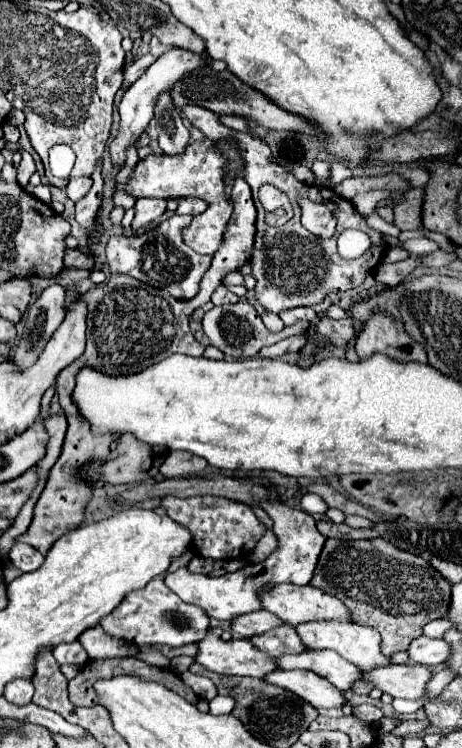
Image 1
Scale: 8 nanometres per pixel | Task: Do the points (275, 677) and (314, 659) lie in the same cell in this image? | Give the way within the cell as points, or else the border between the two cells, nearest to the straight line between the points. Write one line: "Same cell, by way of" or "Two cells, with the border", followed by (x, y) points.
Two cells, with the border (280, 669), (310, 670), (343, 691)

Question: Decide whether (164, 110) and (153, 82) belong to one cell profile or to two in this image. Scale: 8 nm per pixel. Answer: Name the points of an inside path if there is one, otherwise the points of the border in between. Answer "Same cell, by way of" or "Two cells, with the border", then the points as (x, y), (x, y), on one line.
Two cells, with the border (153, 118), (155, 102), (157, 101), (157, 98), (163, 92), (171, 91)

